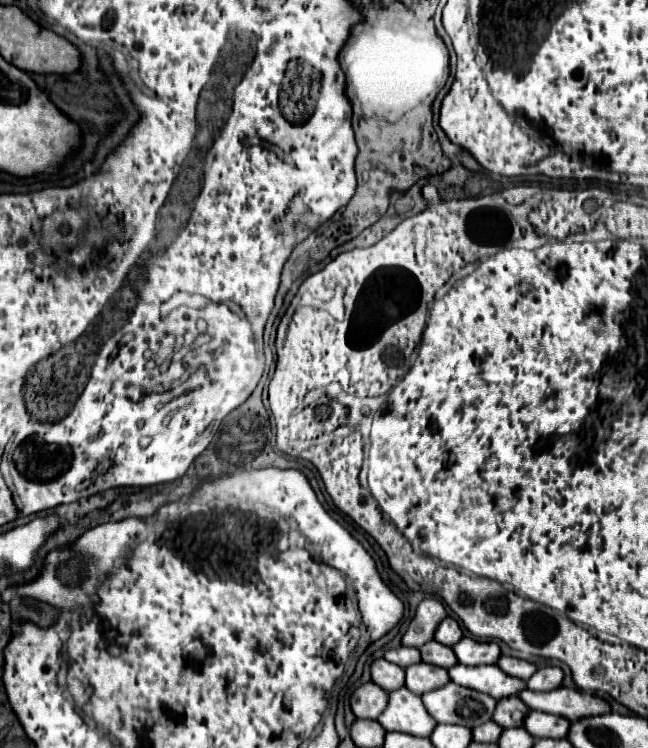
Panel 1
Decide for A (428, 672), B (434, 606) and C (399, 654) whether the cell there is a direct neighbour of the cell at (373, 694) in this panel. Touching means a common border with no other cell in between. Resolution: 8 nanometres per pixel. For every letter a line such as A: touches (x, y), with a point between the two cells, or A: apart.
A: apart
B: apart
C: apart

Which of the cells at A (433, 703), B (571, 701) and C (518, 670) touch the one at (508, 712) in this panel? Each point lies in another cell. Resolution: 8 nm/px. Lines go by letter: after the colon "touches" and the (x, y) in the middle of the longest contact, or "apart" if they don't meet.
A: touches (494, 710)
B: touches (523, 702)
C: apart

